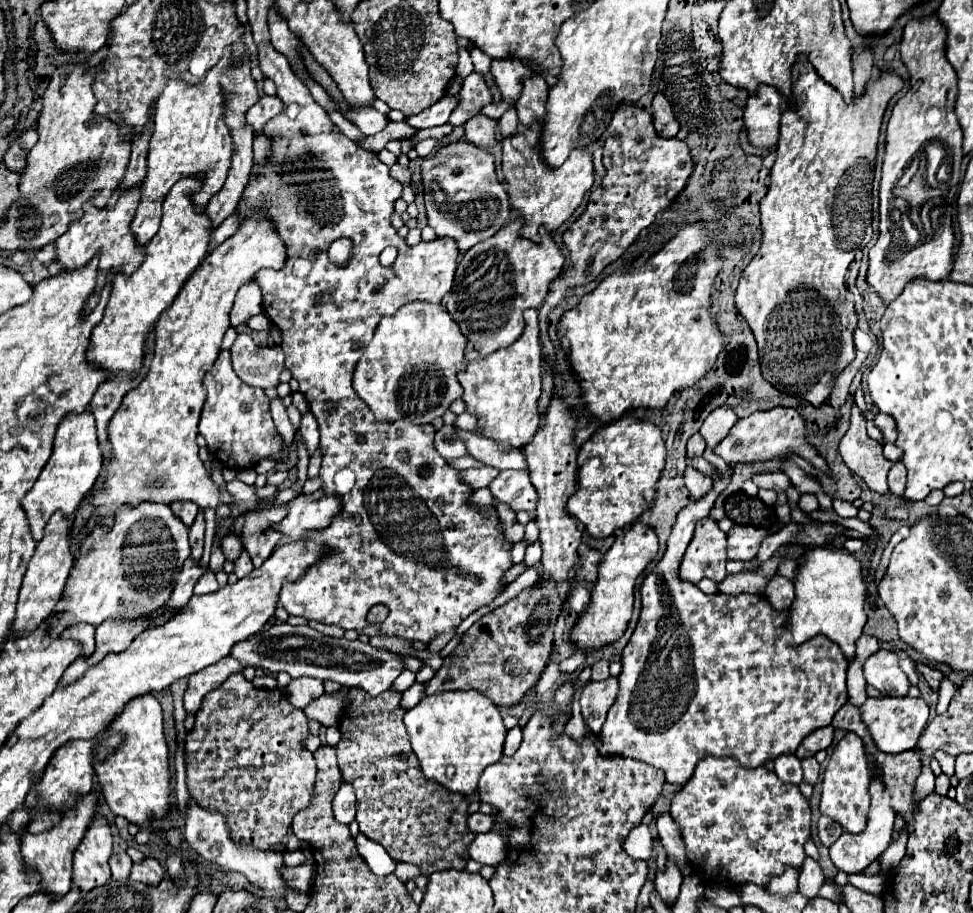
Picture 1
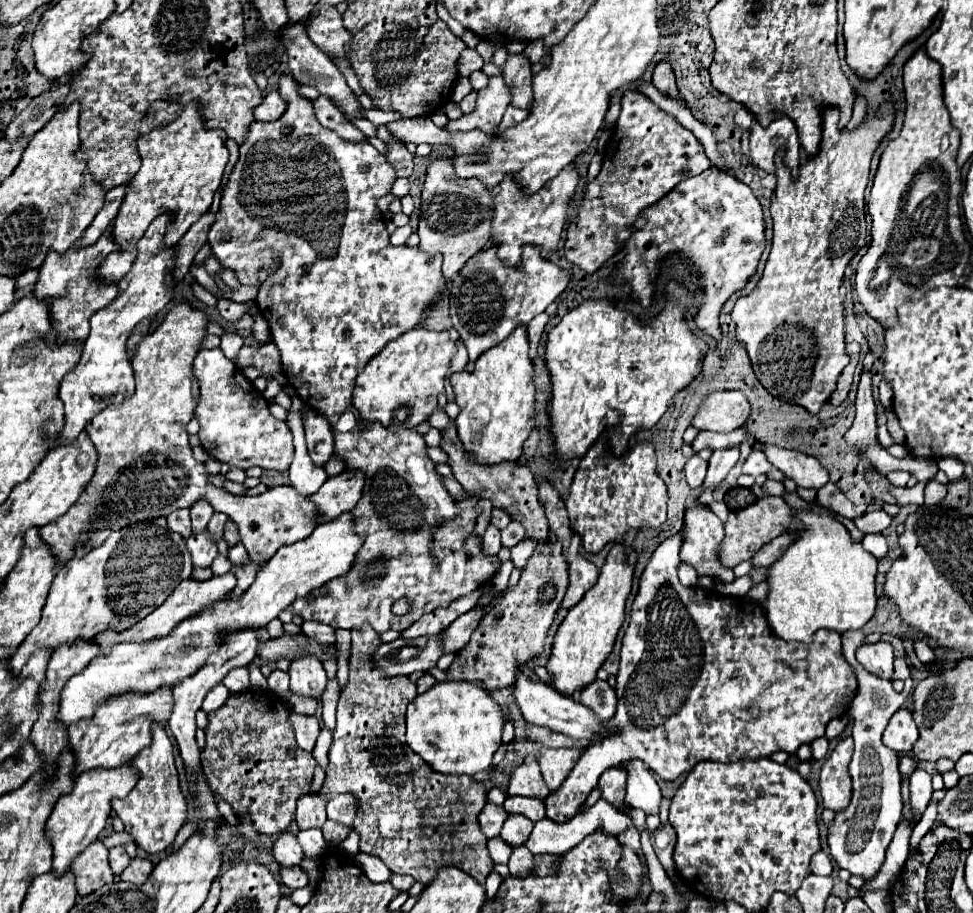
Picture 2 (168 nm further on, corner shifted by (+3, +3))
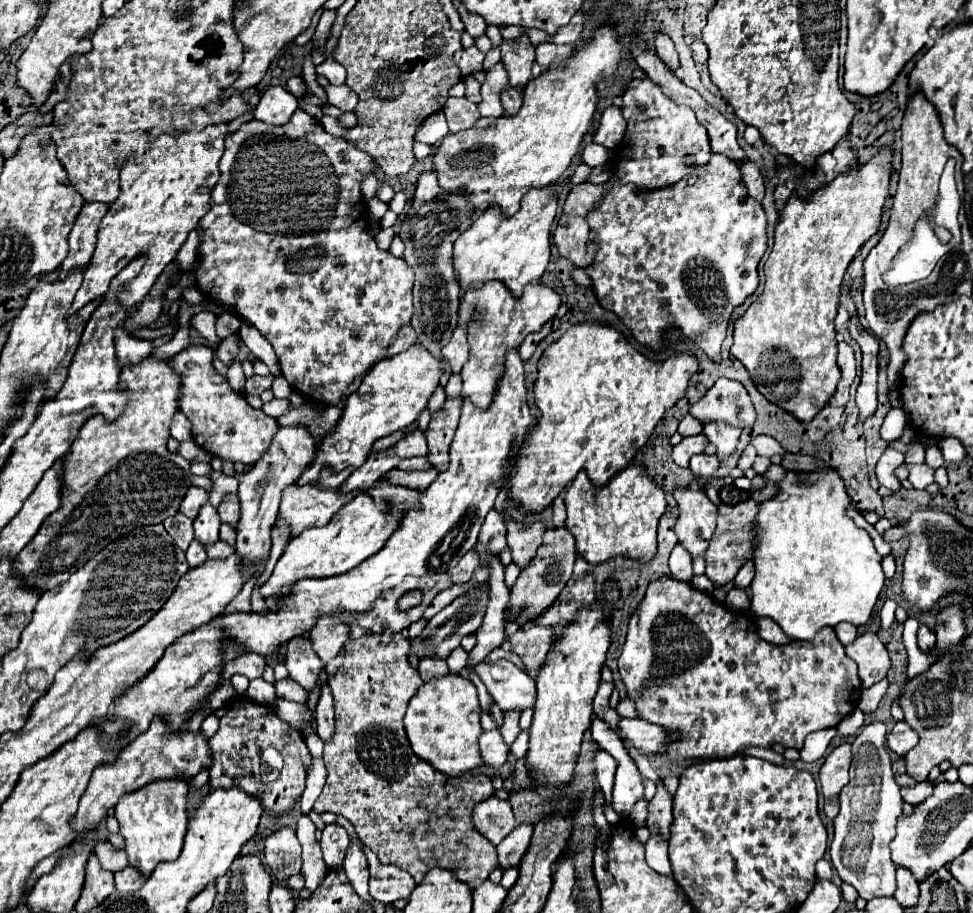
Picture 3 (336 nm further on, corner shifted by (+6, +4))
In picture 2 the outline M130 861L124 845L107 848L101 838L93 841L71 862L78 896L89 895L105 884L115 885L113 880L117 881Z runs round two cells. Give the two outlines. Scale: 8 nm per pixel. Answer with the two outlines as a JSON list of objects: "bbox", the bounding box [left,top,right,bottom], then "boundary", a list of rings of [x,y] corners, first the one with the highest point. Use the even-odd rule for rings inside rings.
[{"bbox":[70,838,117,896],"boundary":[[[101,838],[77,855],[71,862],[70,871],[76,878],[78,896],[89,895],[105,884],[113,886],[113,880],[117,881],[108,863],[108,848]]]},{"bbox":[108,845,131,876],"boundary":[[[124,845],[108,848],[108,863],[115,876],[121,875],[122,871],[129,866],[131,858],[125,852]]]}]

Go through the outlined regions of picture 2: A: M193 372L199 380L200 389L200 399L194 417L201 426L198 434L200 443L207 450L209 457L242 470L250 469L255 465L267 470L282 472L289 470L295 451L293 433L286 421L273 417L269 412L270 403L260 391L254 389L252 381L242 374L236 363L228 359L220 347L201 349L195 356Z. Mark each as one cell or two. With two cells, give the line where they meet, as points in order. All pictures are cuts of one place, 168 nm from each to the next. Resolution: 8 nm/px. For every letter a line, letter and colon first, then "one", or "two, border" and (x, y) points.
A: one

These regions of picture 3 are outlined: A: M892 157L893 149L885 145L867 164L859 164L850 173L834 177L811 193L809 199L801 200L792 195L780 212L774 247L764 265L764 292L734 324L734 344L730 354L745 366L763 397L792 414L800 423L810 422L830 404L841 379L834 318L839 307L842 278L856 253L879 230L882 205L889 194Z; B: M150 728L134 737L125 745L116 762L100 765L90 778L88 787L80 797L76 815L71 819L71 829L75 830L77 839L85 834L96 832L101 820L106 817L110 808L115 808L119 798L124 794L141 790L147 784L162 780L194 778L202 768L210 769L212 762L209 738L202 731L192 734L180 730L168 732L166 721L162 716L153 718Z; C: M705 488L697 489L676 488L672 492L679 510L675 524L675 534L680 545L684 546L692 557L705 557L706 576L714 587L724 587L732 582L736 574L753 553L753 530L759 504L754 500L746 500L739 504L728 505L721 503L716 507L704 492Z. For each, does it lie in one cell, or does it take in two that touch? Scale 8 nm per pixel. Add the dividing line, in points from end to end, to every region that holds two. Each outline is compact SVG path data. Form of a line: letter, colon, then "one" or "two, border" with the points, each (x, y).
A: one
B: one
C: two, border (717, 507), (715, 530), (705, 550), (705, 556)

